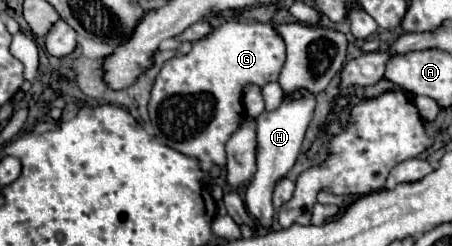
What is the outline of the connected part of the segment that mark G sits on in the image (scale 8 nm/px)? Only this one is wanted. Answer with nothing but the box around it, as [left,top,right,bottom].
[148,19,286,170]

